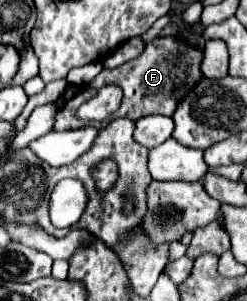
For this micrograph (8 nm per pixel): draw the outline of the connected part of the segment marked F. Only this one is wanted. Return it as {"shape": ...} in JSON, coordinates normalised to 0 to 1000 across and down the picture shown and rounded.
{"shape":[[[664,123],[664,130],[623,130],[615,143],[591,150],[591,163],[575,169],[567,189],[551,196],[526,196],[510,203],[502,216],[478,216],[462,229],[421,229],[372,276],[340,282],[324,296],[324,309],[308,309],[291,329],[275,329],[259,342],[259,355],[227,375],[219,389],[219,435],[267,435],[267,429],[324,429],[324,422],[348,422],[348,415],[381,415],[397,429],[429,422],[445,402],[421,395],[413,409],[405,402],[332,402],[332,395],[308,395],[308,362],[381,322],[381,302],[397,302],[397,289],[421,289],[429,276],[462,276],[478,289],[494,289],[502,302],[502,329],[486,342],[486,362],[445,382],[453,395],[486,395],[486,389],[518,389],[534,402],[567,395],[567,389],[591,389],[591,382],[623,382],[623,375],[648,375],[648,382],[696,382],[713,349],[737,336],[737,322],[777,302],[794,289],[794,276],[818,262],[818,236],[810,236],[810,203],[818,203],[818,169],[777,156],[777,150],[753,150],[737,136],[721,136],[713,123]]]}

